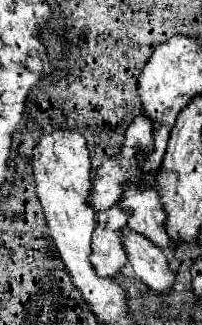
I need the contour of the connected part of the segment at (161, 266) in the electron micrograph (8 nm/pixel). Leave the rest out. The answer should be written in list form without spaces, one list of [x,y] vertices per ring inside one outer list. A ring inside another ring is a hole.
[[[124,227],[122,229],[122,247],[126,251],[128,263],[134,267],[134,273],[154,291],[168,291],[174,285],[174,273],[168,267],[168,259],[162,249],[158,249],[144,235]]]

